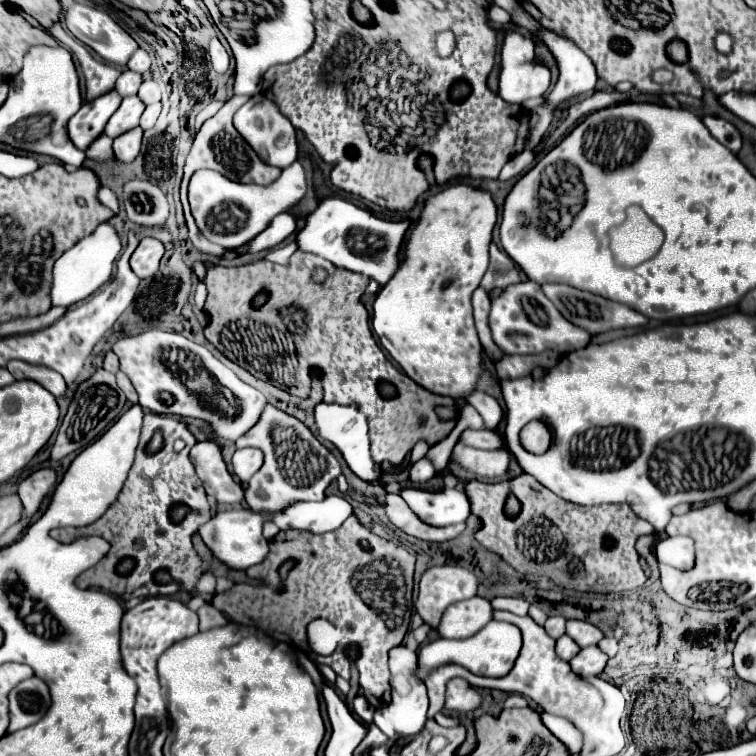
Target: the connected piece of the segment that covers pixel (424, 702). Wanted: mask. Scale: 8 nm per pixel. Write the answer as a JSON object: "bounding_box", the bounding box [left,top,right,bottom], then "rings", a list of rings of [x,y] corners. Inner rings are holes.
{"bounding_box":[374,644,428,738],"rings":[[[404,644],[390,650],[390,686],[392,686],[392,700],[388,706],[378,708],[374,712],[374,724],[386,732],[388,738],[404,738],[420,732],[426,724],[426,712],[428,712],[428,694],[426,686],[420,678],[416,678],[416,652],[408,650]]]}

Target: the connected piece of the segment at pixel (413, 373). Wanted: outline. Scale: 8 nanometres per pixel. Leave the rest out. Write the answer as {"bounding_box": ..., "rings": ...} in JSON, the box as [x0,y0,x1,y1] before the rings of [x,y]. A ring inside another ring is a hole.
{"bounding_box":[372,182,496,400],"rings":[[[458,182],[458,184],[452,184],[448,188],[444,188],[442,192],[438,194],[432,194],[424,200],[424,208],[420,212],[420,218],[416,220],[416,224],[410,226],[408,234],[406,234],[406,240],[404,240],[404,260],[400,262],[396,274],[392,276],[392,280],[388,280],[388,284],[384,284],[378,294],[376,294],[376,300],[374,300],[374,314],[372,314],[372,328],[374,332],[378,334],[378,340],[382,344],[382,348],[402,366],[402,370],[416,382],[420,384],[422,388],[434,392],[434,394],[440,394],[440,396],[450,396],[454,400],[460,400],[460,398],[466,398],[470,396],[476,388],[478,388],[478,380],[480,380],[480,374],[482,374],[482,344],[478,340],[478,334],[476,334],[476,326],[474,326],[474,318],[472,318],[472,292],[480,286],[480,280],[488,268],[488,246],[492,242],[492,230],[496,226],[496,204],[492,200],[492,194],[488,190],[480,190],[480,188],[472,188],[464,182]],[[444,282],[450,282],[448,288],[444,288]]]}

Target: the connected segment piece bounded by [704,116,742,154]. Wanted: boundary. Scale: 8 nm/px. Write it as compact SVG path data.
M706 116L704 118L704 124L710 130L710 134L716 140L720 140L728 150L732 150L734 154L740 150L742 138L740 138L740 132L736 130L734 124L730 124L730 122L722 120L722 118L716 118L716 116Z

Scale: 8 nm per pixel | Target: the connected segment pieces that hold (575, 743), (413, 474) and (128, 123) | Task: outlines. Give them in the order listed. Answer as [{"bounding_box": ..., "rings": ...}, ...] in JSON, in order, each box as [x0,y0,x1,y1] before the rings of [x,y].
[{"bounding_box":[542,714,582,754],"rings":[[[548,714],[548,718],[542,718],[544,726],[560,740],[568,746],[570,754],[578,754],[580,748],[582,748],[582,736],[580,736],[580,730],[568,722],[566,718],[560,718],[560,716],[552,716]]]},{"bounding_box":[410,456,436,482],"rings":[[[424,456],[424,458],[420,458],[420,460],[412,466],[412,470],[410,470],[410,480],[412,480],[412,482],[426,482],[426,480],[430,480],[434,474],[436,474],[434,464],[430,462],[428,456]]]},{"bounding_box":[104,96,144,138],"rings":[[[138,96],[124,98],[122,104],[120,104],[120,108],[108,120],[104,134],[110,136],[110,138],[118,138],[120,134],[136,128],[142,112],[144,112],[144,102]]]}]

